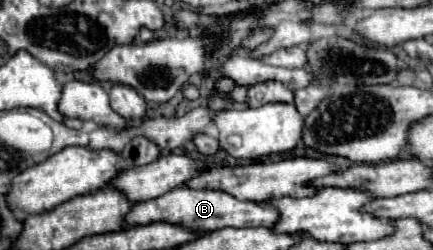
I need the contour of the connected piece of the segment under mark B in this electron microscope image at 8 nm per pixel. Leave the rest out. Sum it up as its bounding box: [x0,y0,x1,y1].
[127,189,279,231]

